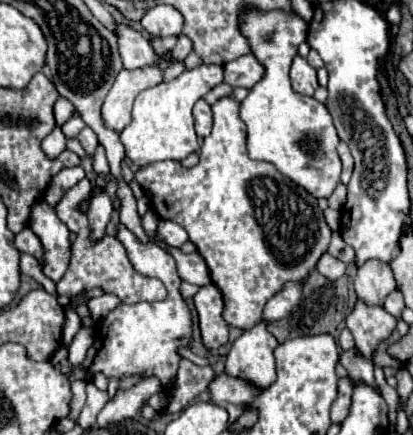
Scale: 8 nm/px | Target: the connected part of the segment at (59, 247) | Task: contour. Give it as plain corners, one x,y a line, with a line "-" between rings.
44,200
34,204
28,226
32,228
32,232
40,238
40,242
44,246
42,272
48,278
52,278
54,282
58,282
70,264
68,228
58,220
56,212

